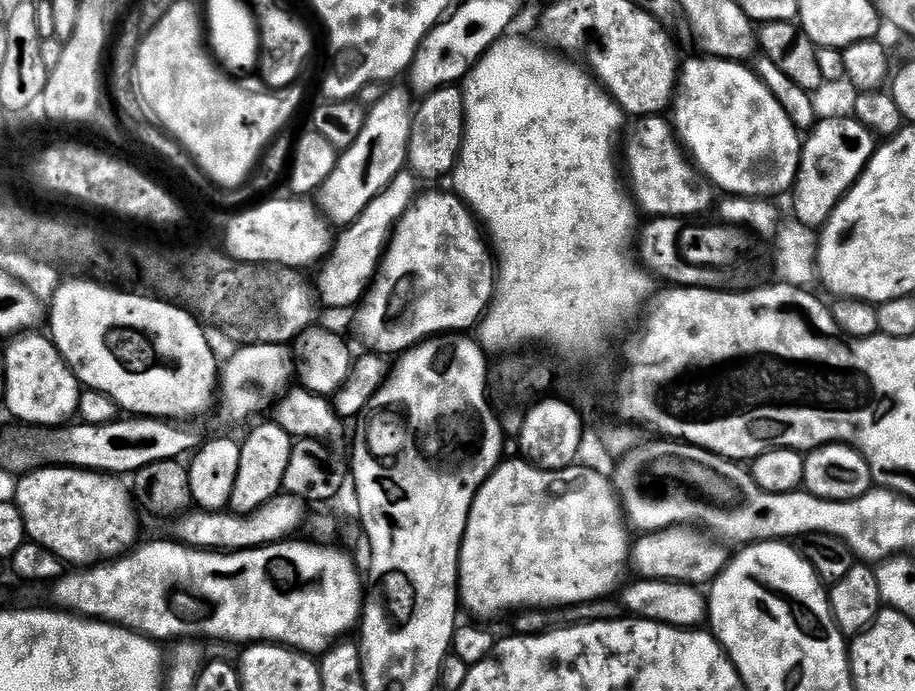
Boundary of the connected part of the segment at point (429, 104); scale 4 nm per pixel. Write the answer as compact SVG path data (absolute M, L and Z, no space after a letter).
M449 86L439 88L436 92L423 97L419 101L412 118L412 133L409 136L408 157L424 170L424 176L428 180L436 180L444 176L448 171L457 167L460 158L460 148L464 144L464 93L459 87Z

